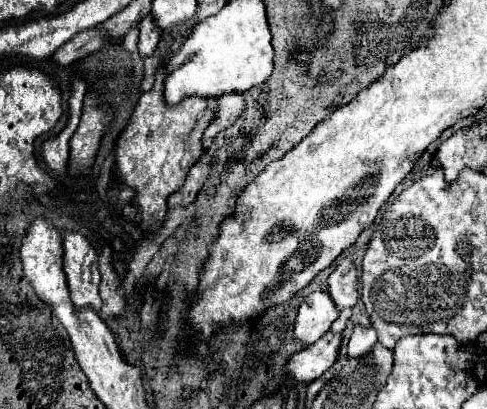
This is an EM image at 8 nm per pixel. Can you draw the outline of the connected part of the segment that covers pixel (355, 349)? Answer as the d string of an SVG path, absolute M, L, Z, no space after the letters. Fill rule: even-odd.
M354 326L354 332L348 342L348 356L350 358L360 358L370 352L370 348L376 344L376 332L372 328L364 326Z

